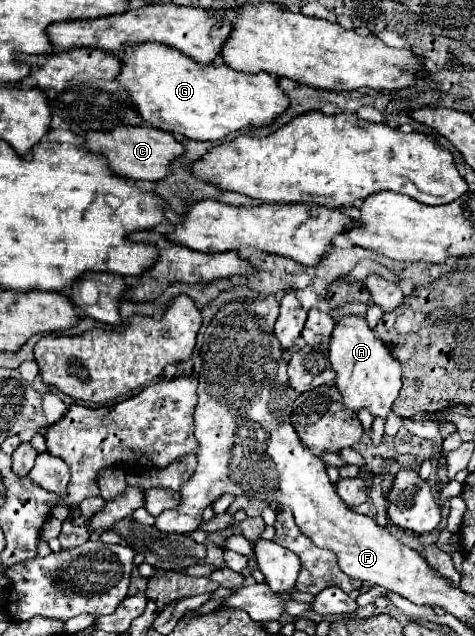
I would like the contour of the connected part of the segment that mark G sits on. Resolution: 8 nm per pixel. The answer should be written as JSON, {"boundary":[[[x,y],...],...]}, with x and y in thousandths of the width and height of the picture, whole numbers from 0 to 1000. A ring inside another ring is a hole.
{"boundary":[[[299,66],[274,72],[274,79],[261,79],[253,85],[253,97],[257,97],[257,110],[248,116],[248,132],[274,145],[274,154],[291,170],[295,186],[324,201],[337,201],[345,208],[396,220],[459,223],[514,198],[568,195],[611,164],[602,148],[585,138],[585,126],[564,113],[518,116],[518,113],[497,113],[476,101],[455,101],[455,104],[417,101],[379,79],[333,66]]]}

